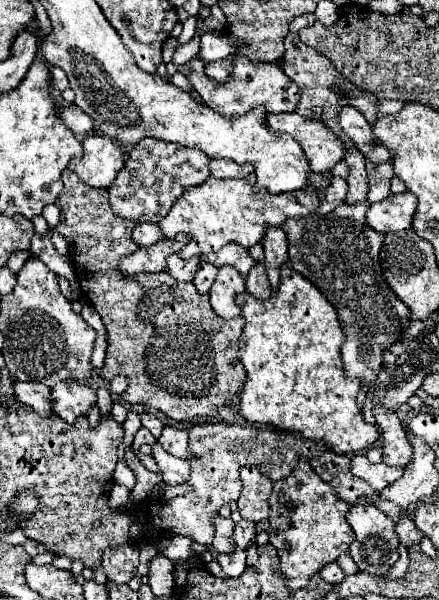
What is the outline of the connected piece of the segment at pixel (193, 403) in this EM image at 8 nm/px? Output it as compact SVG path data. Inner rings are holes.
M69 168L63 170L63 184L65 188L59 196L59 208L63 220L55 226L55 230L67 238L81 294L99 312L109 334L109 348L101 376L105 380L113 380L115 376L125 376L129 380L129 386L121 394L123 402L147 404L151 408L159 408L163 414L167 414L171 420L177 422L199 416L213 418L221 408L227 408L231 410L233 416L227 418L227 422L237 422L241 426L249 424L239 416L237 408L246 377L245 368L239 360L239 336L245 324L243 316L237 318L217 316L207 296L199 294L191 282L189 284L175 282L167 272L137 274L135 278L123 276L118 263L123 256L137 248L131 240L131 230L137 226L137 222L117 216L109 206L109 190L91 188L83 184L83 180Z

